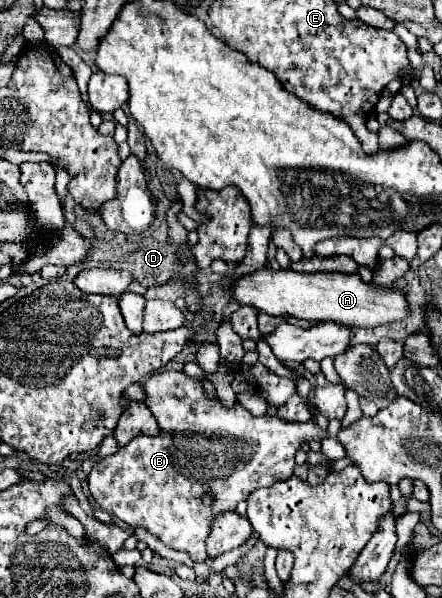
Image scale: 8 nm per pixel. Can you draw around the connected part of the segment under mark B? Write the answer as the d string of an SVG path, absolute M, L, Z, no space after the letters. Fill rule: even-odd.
M158 371L142 383L142 389L146 393L144 405L156 417L160 433L156 437L134 437L118 453L100 459L88 475L90 495L100 505L100 509L116 515L134 529L144 527L172 549L188 551L192 561L208 559L204 541L216 513L234 511L236 505L242 499L248 499L252 491L290 479L294 473L296 451L300 451L304 443L324 441L328 437L328 433L314 421L294 423L276 415L256 417L238 401L234 407L226 407L218 397L208 395L198 379L192 379L182 371ZM204 495L212 495L210 505L202 503Z

